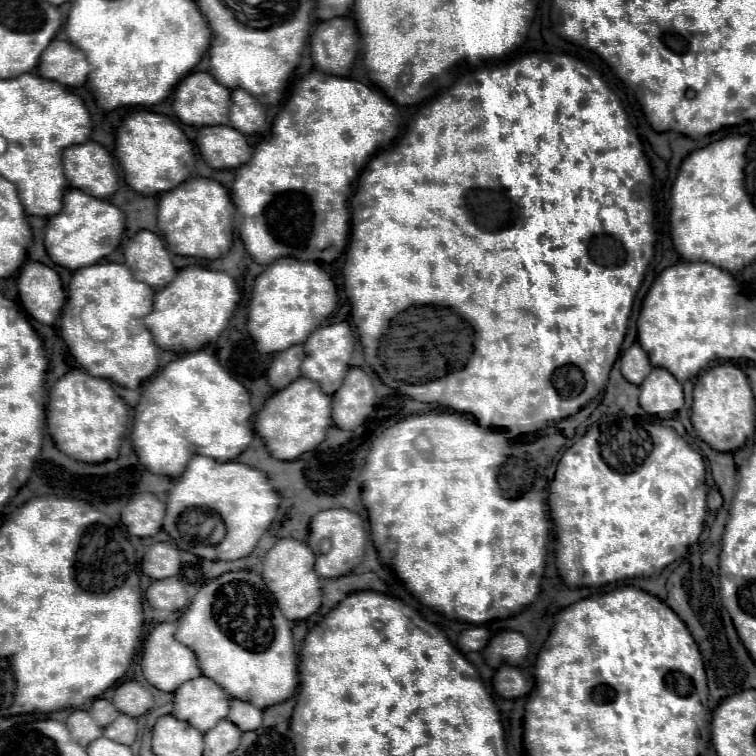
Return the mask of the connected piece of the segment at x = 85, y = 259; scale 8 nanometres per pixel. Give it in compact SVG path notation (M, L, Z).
M67 189L61 213L53 215L45 227L45 249L53 263L67 269L81 269L111 255L121 243L125 223L119 207L105 199L87 195L81 189Z

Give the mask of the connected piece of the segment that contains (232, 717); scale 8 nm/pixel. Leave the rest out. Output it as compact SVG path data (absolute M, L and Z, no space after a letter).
M231 697L229 699L231 709L229 709L229 721L233 721L241 731L253 731L261 727L261 709L257 709L253 703L249 701L241 701Z

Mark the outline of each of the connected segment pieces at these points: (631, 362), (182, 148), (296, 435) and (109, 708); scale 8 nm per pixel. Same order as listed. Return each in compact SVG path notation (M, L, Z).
M633 343L621 353L621 373L627 381L641 385L641 381L651 373L651 369L653 365L649 363L649 357L639 343Z
M133 111L117 129L115 157L125 171L125 181L141 195L157 195L177 187L195 169L195 151L183 129L167 115L153 111Z
M299 377L289 387L271 395L255 419L255 431L263 437L271 455L287 461L299 459L303 453L313 451L319 443L323 443L331 425L331 395L321 393L321 387L307 377Z
M95 699L95 703L91 705L89 713L97 721L97 725L101 725L101 727L113 723L117 719L117 715L119 715L117 709L113 707L113 703L107 701L107 699Z

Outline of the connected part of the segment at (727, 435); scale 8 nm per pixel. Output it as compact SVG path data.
M719 363L699 375L693 387L691 423L715 451L735 451L755 431L755 399L747 375L733 363Z

